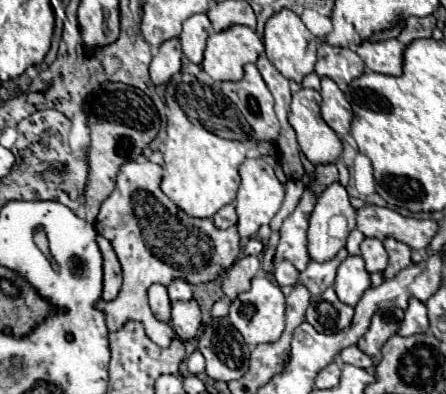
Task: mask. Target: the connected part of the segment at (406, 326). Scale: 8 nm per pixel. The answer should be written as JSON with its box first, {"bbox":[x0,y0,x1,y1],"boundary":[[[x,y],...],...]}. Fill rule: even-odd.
{"bbox":[398,300,428,336],"boundary":[[[410,300],[410,306],[406,310],[406,316],[402,320],[398,334],[400,336],[414,336],[414,334],[426,334],[426,332],[428,332],[426,306],[418,300]]]}

